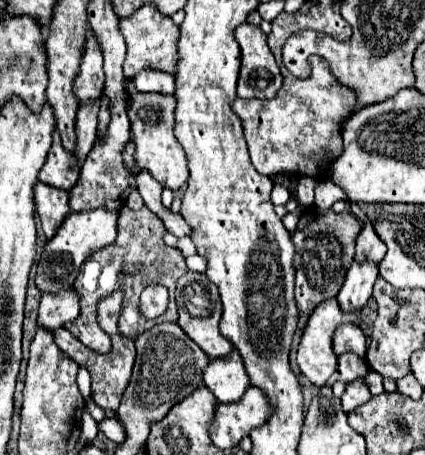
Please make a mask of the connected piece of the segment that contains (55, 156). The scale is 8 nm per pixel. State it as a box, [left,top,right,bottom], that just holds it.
[39,130,79,190]

